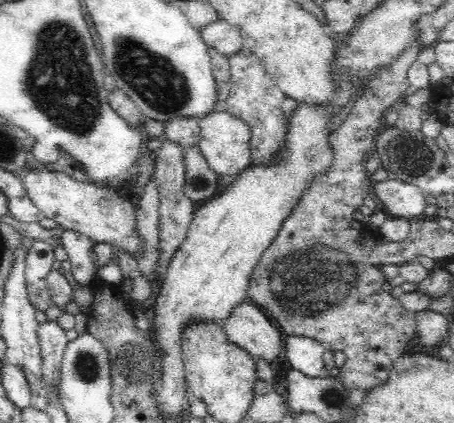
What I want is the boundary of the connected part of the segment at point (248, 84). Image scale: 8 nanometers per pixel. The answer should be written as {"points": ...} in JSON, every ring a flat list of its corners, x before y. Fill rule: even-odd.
{"points":[[245,47,240,54,230,58,231,89,223,101,222,108,234,118,248,125,250,140,251,162,250,169,272,170,284,165,291,152,289,142,290,120,286,118,281,104,286,93,278,87,269,74,266,74,258,59,249,54]]}

